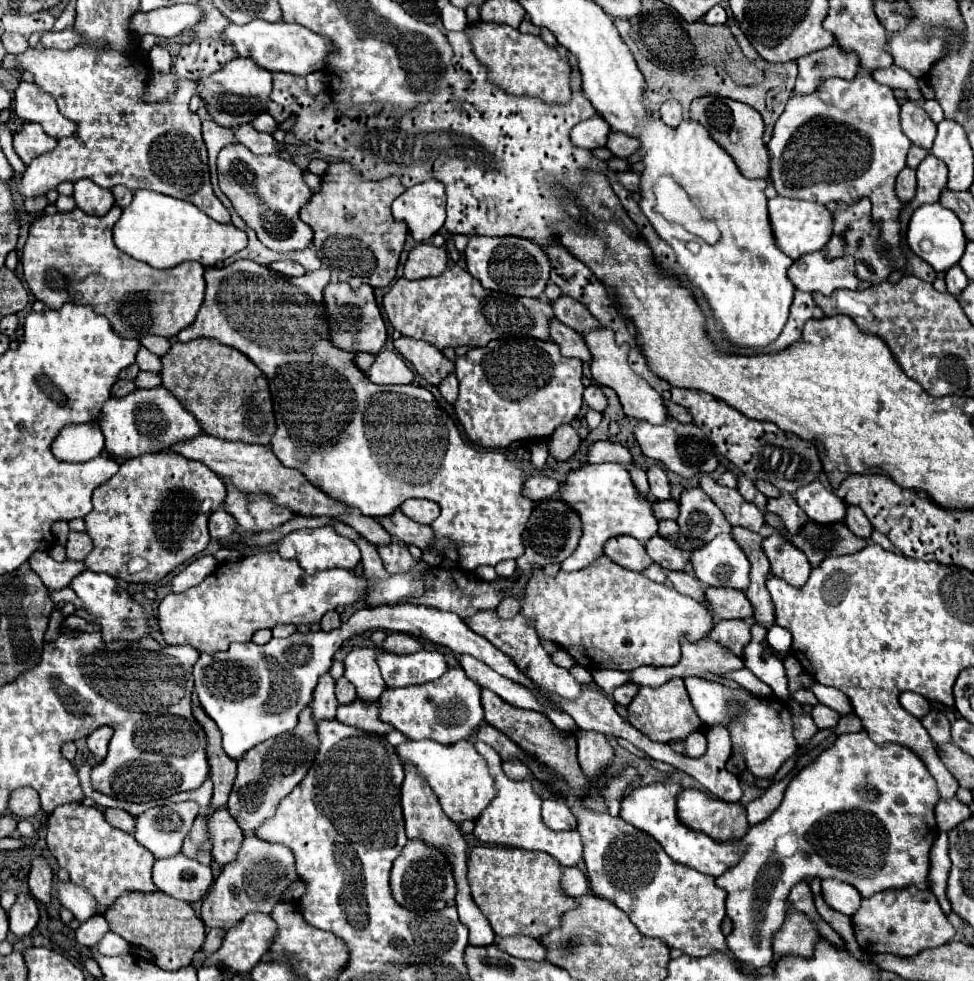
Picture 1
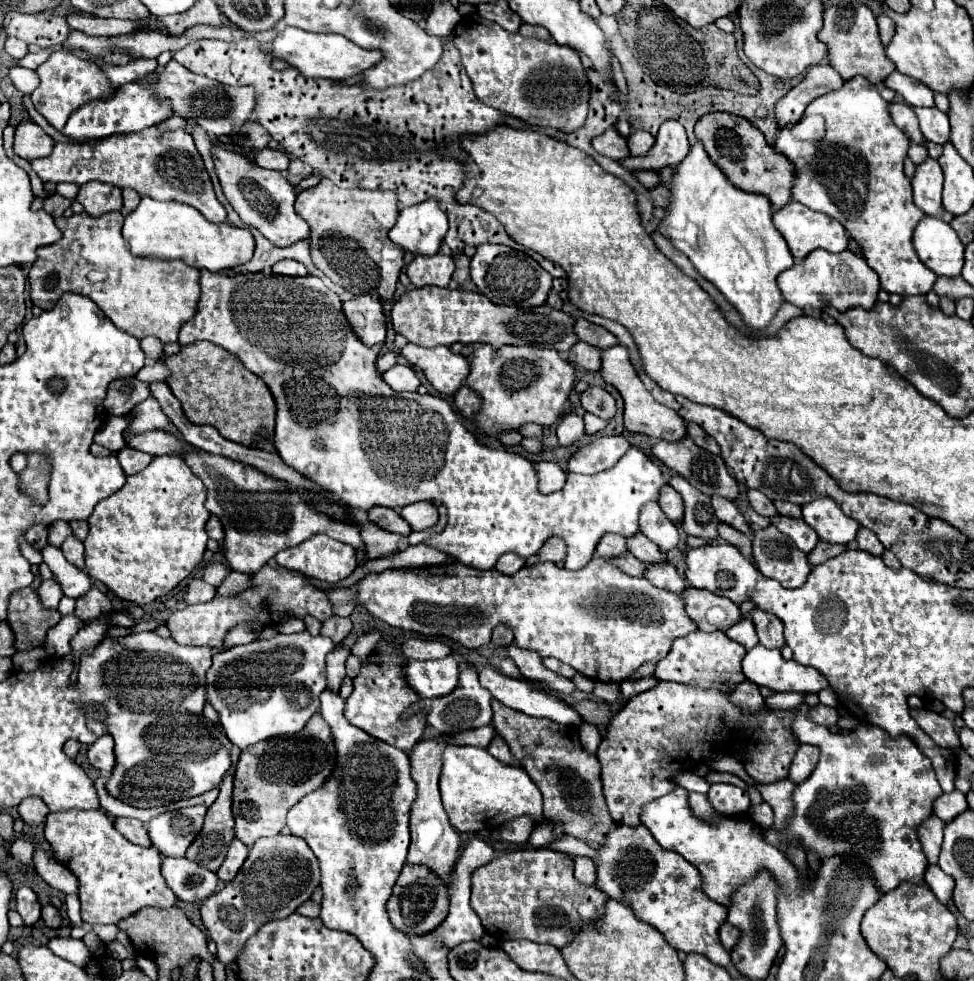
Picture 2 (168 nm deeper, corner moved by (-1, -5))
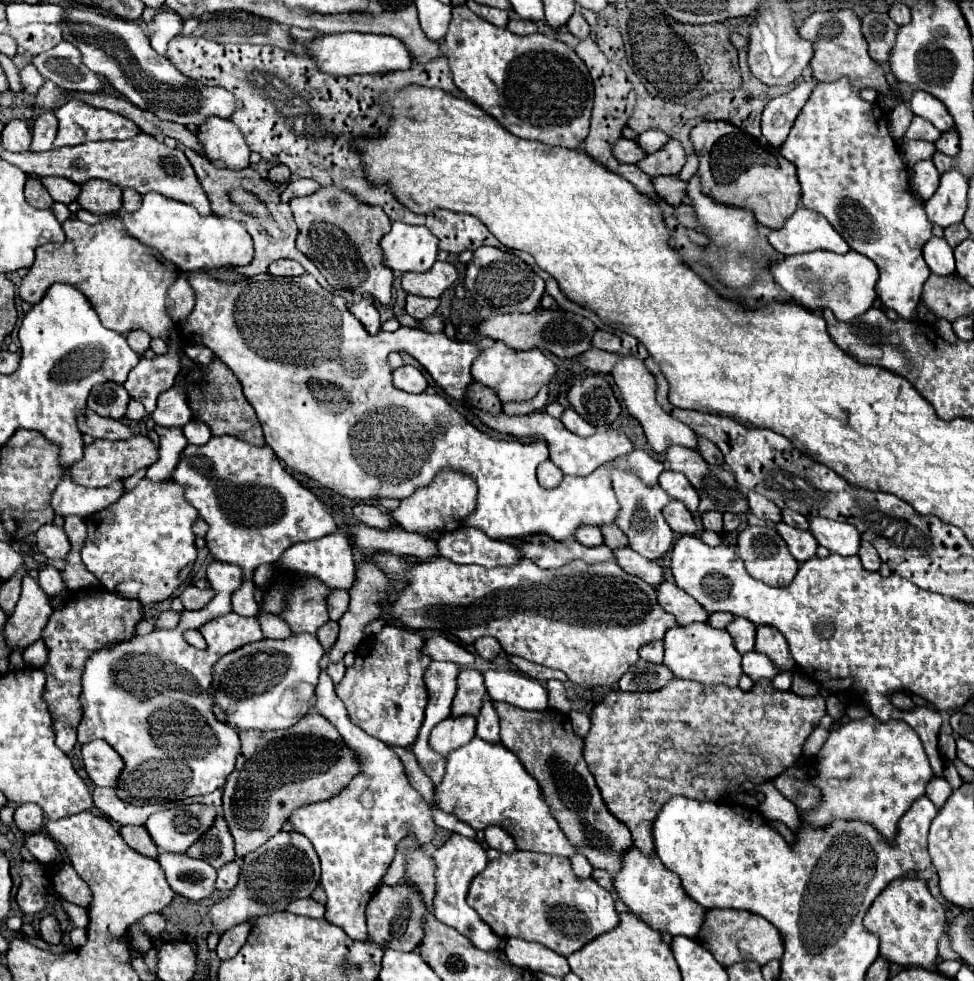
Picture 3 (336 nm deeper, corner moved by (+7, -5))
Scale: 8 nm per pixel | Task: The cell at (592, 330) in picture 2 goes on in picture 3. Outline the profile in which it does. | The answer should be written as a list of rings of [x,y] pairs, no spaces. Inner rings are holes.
[[[598,332],[598,336],[594,336],[594,348],[606,350],[606,352],[622,352],[622,340],[616,334],[610,332]]]

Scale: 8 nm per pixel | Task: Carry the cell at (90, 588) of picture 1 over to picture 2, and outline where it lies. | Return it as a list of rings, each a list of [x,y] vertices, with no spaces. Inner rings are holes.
[[[46,546],[46,548],[42,548],[42,556],[44,556],[44,562],[50,566],[50,570],[54,572],[56,580],[62,584],[62,590],[64,590],[66,596],[80,598],[92,588],[90,576],[84,570],[76,568],[74,564],[70,564],[64,558],[60,548]]]

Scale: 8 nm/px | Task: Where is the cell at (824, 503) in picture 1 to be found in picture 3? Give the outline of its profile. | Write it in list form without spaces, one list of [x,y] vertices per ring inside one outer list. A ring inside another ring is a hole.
[[[808,518],[810,532],[818,540],[820,546],[828,548],[832,554],[840,556],[856,556],[860,548],[860,534],[852,524],[842,524],[826,518]]]

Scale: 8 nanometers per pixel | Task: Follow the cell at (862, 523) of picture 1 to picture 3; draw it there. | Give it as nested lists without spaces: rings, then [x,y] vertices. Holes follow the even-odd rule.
[[[862,542],[862,548],[860,548],[858,556],[860,556],[862,566],[864,566],[866,570],[870,570],[870,572],[878,572],[878,570],[880,570],[880,564],[882,564],[882,562],[880,562],[880,556],[878,556],[876,548],[874,548],[870,542]]]

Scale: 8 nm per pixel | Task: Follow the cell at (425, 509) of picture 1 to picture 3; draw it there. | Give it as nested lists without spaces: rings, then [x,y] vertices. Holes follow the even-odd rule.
[[[444,468],[428,486],[422,486],[408,498],[402,498],[398,508],[392,510],[392,518],[406,532],[454,532],[462,528],[464,520],[476,510],[476,492],[478,486],[470,474]]]

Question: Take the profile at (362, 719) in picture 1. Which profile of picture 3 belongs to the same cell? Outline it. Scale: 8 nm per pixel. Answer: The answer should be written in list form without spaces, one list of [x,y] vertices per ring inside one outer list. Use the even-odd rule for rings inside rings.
[[[384,626],[378,634],[372,634],[358,644],[356,652],[364,654],[356,654],[356,660],[346,668],[342,682],[336,684],[336,694],[346,704],[350,720],[384,744],[406,748],[418,738],[428,702],[424,672],[432,662],[422,654],[422,646],[424,638],[418,632],[402,626]]]

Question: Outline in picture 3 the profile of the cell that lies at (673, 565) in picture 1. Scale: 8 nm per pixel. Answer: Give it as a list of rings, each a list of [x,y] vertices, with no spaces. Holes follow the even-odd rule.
[[[604,524],[604,526],[600,526],[600,530],[602,530],[606,546],[610,546],[612,550],[626,548],[626,536],[624,536],[624,532],[616,524]]]

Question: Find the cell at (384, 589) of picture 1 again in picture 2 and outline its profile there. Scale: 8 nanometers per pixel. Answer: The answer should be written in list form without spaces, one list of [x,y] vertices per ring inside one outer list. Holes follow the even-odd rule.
[[[186,444],[186,448],[190,448],[190,452],[184,456],[186,464],[204,482],[208,490],[206,508],[222,520],[226,532],[224,556],[232,570],[254,574],[280,550],[298,546],[314,534],[326,534],[366,554],[364,540],[356,526],[328,520],[328,516],[314,512],[314,508],[310,508],[306,500],[302,500],[286,484],[272,480],[268,474],[262,474],[260,470],[250,468],[248,464],[238,464],[234,460],[226,460],[224,456],[214,456],[196,450],[190,444]]]

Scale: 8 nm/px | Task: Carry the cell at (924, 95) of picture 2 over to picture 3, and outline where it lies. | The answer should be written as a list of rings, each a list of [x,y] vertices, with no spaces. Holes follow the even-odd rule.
[[[916,90],[912,94],[910,108],[912,108],[914,114],[918,114],[918,116],[926,118],[928,122],[932,122],[940,132],[948,132],[948,130],[956,128],[956,124],[954,124],[950,112],[946,110],[946,106],[938,98],[934,98],[934,96],[930,96],[922,90]]]

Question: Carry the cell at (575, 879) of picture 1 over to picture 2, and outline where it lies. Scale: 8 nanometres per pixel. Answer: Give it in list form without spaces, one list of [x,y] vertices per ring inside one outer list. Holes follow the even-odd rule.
[[[576,856],[574,858],[574,876],[580,884],[592,886],[596,882],[596,872],[594,872],[594,862],[586,856]]]

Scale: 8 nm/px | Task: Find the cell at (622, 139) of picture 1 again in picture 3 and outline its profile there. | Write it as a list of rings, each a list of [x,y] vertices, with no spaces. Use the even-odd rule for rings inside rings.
[[[648,130],[648,132],[640,134],[636,142],[638,142],[638,144],[640,144],[648,154],[652,154],[652,152],[662,150],[662,148],[666,146],[668,140],[670,140],[670,136],[664,134],[662,130]]]

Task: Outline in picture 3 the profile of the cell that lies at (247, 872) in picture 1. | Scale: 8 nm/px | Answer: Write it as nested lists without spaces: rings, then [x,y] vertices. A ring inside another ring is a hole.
[[[280,832],[272,836],[262,848],[244,858],[242,874],[232,890],[232,896],[216,902],[210,908],[210,918],[214,928],[222,934],[236,924],[242,924],[250,918],[266,916],[278,910],[286,910],[286,906],[294,900],[308,898],[320,882],[320,860],[312,842],[298,832]]]

